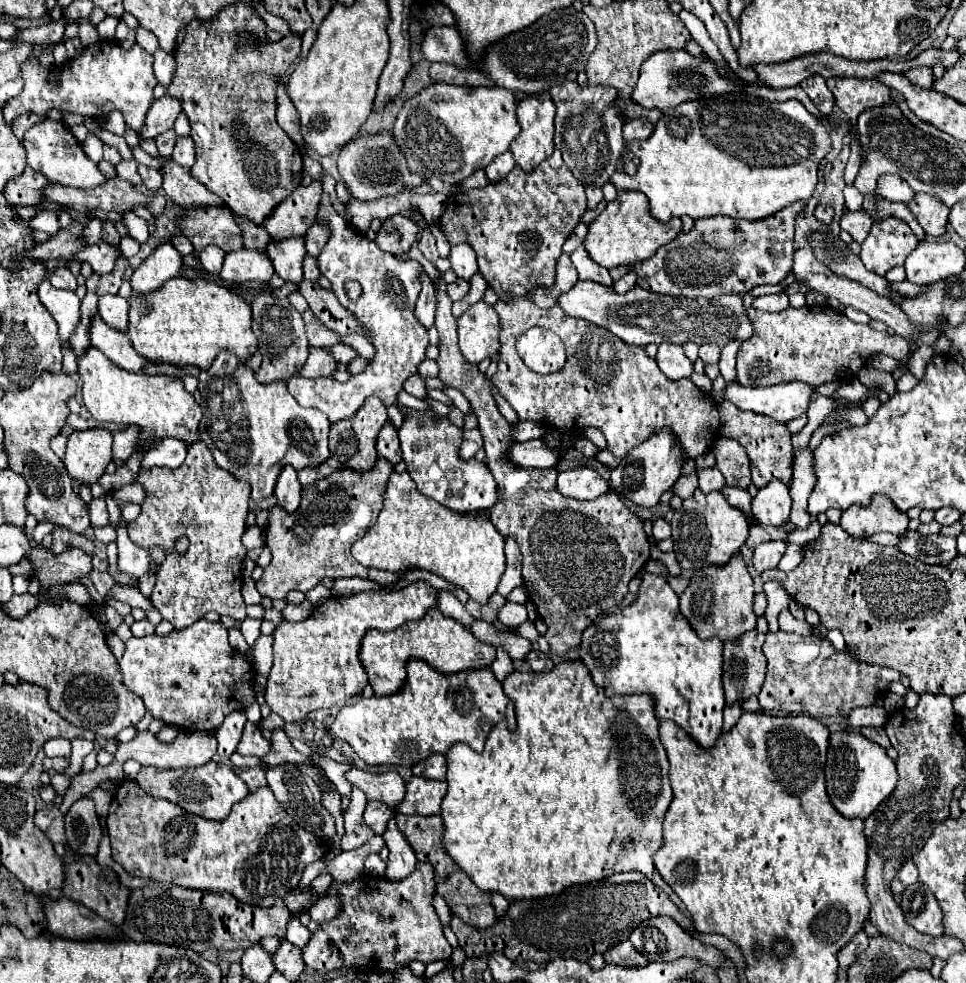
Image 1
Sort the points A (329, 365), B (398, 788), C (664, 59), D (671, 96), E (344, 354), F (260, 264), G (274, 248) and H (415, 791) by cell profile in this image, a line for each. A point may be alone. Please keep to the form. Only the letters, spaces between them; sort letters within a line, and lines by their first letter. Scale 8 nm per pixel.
A
B
C D
E
F
G
H

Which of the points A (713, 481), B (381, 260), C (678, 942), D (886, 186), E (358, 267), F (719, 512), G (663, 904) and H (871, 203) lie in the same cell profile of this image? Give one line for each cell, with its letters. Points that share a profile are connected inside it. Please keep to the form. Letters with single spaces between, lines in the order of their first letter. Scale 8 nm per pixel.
A
B E
C
D
F
G
H

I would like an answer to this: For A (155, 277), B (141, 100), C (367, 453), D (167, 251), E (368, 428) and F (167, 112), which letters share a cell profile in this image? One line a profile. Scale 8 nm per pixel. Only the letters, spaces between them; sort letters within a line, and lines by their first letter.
A D
B
C E
F

